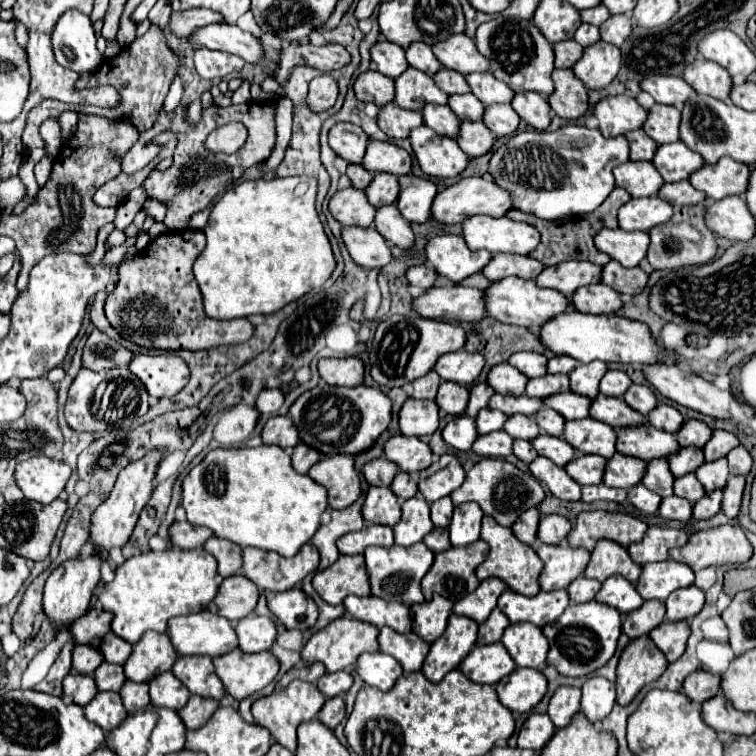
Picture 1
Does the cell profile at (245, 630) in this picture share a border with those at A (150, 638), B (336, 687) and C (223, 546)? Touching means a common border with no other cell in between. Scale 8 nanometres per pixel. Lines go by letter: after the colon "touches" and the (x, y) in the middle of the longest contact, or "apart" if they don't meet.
A: apart
B: apart
C: apart

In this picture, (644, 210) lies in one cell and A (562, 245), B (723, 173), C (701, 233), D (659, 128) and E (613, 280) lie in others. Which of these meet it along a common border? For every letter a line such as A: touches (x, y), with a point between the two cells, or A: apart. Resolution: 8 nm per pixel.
A: touches (617, 211)
B: apart
C: touches (664, 222)
D: apart
E: apart

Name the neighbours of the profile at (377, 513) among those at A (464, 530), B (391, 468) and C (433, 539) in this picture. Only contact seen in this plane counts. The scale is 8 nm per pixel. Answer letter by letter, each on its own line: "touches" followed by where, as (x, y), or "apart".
A: apart
B: touches (379, 486)
C: apart

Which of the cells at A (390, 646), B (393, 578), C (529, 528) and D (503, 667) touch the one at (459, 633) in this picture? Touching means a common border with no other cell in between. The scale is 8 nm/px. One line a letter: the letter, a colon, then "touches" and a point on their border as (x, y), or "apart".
A: touches (425, 657)
B: apart
C: apart
D: touches (466, 654)

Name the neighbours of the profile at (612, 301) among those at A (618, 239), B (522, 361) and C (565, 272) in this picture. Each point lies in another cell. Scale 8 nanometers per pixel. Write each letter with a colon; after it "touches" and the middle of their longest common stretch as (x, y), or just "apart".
A: apart
B: apart
C: touches (584, 285)

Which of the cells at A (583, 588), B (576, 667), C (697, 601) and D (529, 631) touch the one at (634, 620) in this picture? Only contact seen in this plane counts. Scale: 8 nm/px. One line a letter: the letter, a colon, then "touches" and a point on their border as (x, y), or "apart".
A: apart
B: touches (620, 623)
C: touches (664, 610)
D: apart

